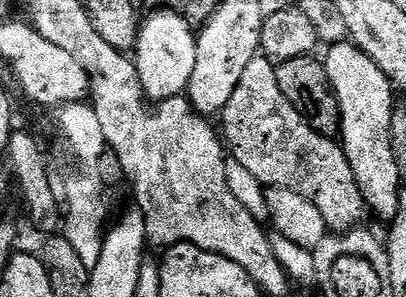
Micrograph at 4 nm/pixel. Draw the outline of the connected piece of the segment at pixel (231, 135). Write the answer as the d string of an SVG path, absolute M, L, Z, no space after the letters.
M256 57L249 61L245 73L241 73L241 81L237 81L237 89L233 89L233 97L229 97L221 113L221 135L230 158L245 165L264 188L293 189L305 201L313 201L332 232L358 228L363 215L368 214L367 203L342 146L335 139L314 131L301 112L285 101L285 93L277 85L275 69L272 60Z

